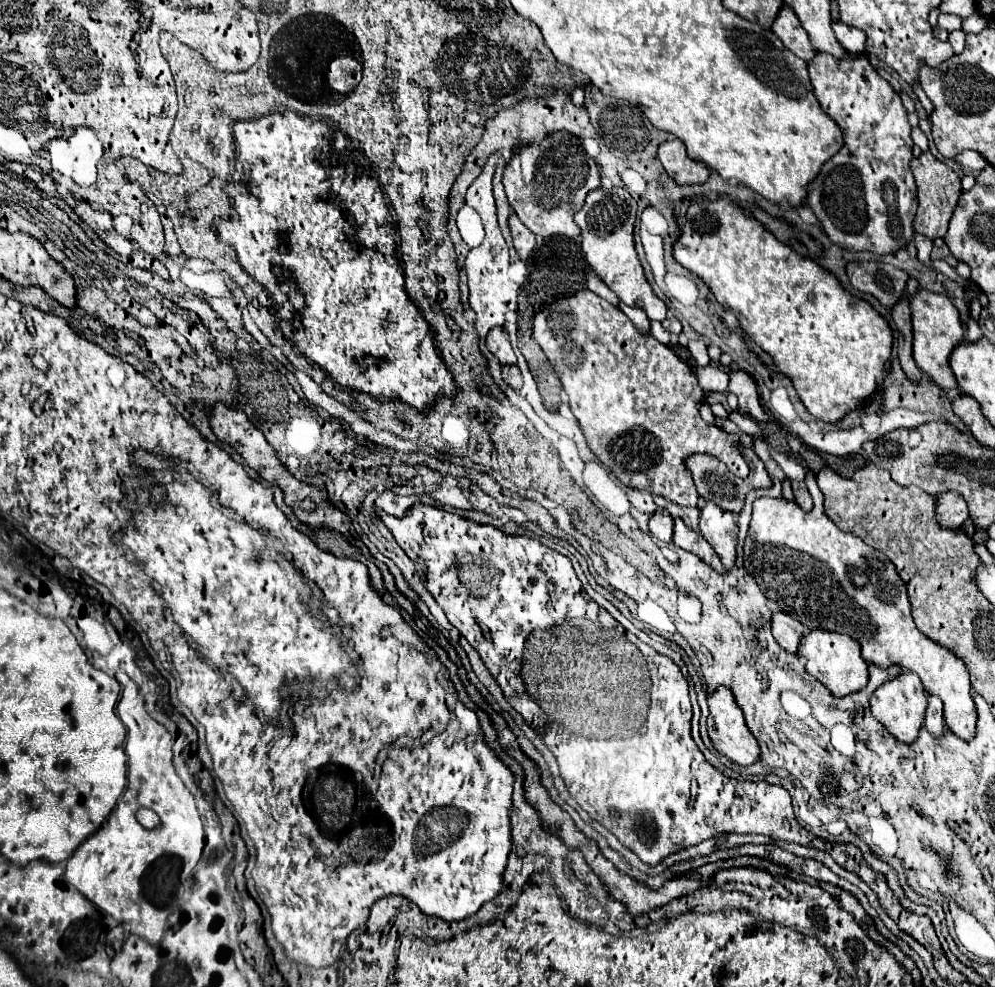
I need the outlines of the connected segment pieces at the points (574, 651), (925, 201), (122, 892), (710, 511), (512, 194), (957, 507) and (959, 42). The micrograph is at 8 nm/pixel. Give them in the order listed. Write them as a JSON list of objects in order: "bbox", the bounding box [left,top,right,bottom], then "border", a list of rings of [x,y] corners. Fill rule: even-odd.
[{"bbox":[377,503,813,867],"border":[[[415,503],[409,511],[405,511],[403,517],[393,517],[381,509],[377,509],[379,517],[383,519],[385,527],[393,533],[397,545],[413,559],[421,559],[425,563],[425,589],[433,595],[437,605],[445,611],[449,623],[469,641],[469,645],[479,653],[483,663],[487,665],[489,673],[501,687],[505,699],[511,703],[511,707],[531,725],[537,729],[539,737],[543,735],[543,743],[551,749],[559,763],[559,773],[567,785],[569,795],[579,803],[581,809],[589,813],[591,819],[601,823],[607,831],[611,831],[627,849],[631,849],[643,863],[655,867],[661,863],[667,855],[681,851],[691,845],[699,845],[705,839],[719,837],[721,833],[761,833],[773,839],[789,841],[789,843],[799,843],[799,845],[809,845],[813,841],[813,835],[805,831],[795,815],[793,815],[793,805],[791,805],[791,795],[787,789],[781,785],[769,785],[765,781],[753,783],[753,781],[737,781],[725,777],[721,771],[717,771],[707,759],[703,759],[703,753],[697,749],[693,737],[691,737],[691,701],[689,701],[689,685],[683,679],[679,667],[669,659],[659,655],[653,647],[645,645],[639,641],[633,633],[625,631],[605,609],[601,609],[593,599],[589,599],[583,593],[583,585],[577,579],[573,565],[569,557],[547,549],[539,541],[525,537],[525,535],[507,535],[501,529],[495,529],[493,525],[481,525],[473,519],[465,519],[461,515],[447,513],[437,507],[429,507],[423,503]]]},{"bbox":[911,151,961,239],"border":[[[931,151],[921,153],[911,161],[911,171],[917,183],[917,215],[915,215],[915,231],[935,239],[935,237],[945,237],[949,219],[953,215],[953,209],[957,205],[957,199],[961,195],[961,179],[953,169],[949,169],[943,161],[935,159]]]},{"bbox":[65,673,205,945],"border":[[[117,673],[117,681],[121,683],[121,699],[117,703],[117,715],[127,729],[127,741],[125,741],[127,787],[121,793],[109,819],[101,825],[101,829],[97,833],[93,833],[89,839],[85,839],[77,847],[73,857],[67,861],[65,879],[81,895],[85,895],[93,905],[97,905],[99,909],[109,913],[119,925],[123,925],[125,931],[139,935],[139,937],[147,939],[149,943],[157,945],[165,933],[167,917],[175,907],[179,887],[185,881],[189,881],[195,865],[201,859],[205,835],[203,835],[201,817],[195,807],[195,799],[189,793],[189,789],[183,785],[183,781],[179,779],[179,775],[175,773],[173,763],[171,763],[173,737],[161,723],[157,723],[155,719],[149,717],[149,713],[145,711],[143,699],[139,695],[139,687],[125,673]],[[139,807],[153,809],[161,817],[161,827],[157,827],[153,831],[145,831],[135,821],[135,811]]]},{"bbox":[701,501,737,569],"border":[[[707,501],[701,507],[701,535],[717,551],[723,565],[733,569],[737,545],[737,515]]]},{"bbox":[503,131,601,239],"border":[[[561,131],[545,137],[539,145],[527,145],[515,151],[505,167],[503,185],[513,211],[537,237],[549,239],[561,235],[573,239],[579,235],[573,213],[583,207],[587,193],[597,189],[601,181],[597,163],[585,155],[579,139]]]},{"bbox":[935,491,967,527],"border":[[[945,491],[935,497],[937,523],[941,527],[959,527],[967,519],[967,505],[955,491]]]},{"bbox":[949,31,965,55],"border":[[[951,31],[949,33],[949,43],[951,43],[953,51],[959,55],[965,49],[965,33],[963,31]]]}]

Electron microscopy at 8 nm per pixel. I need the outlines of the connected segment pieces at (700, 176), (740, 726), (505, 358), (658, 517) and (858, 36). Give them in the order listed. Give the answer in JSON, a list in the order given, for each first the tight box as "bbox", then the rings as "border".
[{"bbox":[659,139,709,185],"border":[[[669,139],[659,145],[659,161],[663,163],[667,175],[677,185],[693,185],[693,183],[705,183],[709,177],[709,169],[687,157],[685,145],[679,139]]]},{"bbox":[707,687,759,765],"border":[[[717,687],[709,693],[707,703],[709,703],[707,731],[709,731],[713,747],[733,763],[739,763],[739,765],[755,763],[759,759],[759,745],[757,745],[757,739],[753,737],[753,733],[749,731],[749,727],[745,723],[745,717],[743,717],[743,711],[737,705],[733,693],[725,687]]]},{"bbox":[487,329,517,365],"border":[[[491,329],[487,337],[487,349],[501,361],[501,365],[513,365],[517,361],[513,347],[509,343],[509,335],[505,329]]]},{"bbox":[649,509,673,543],"border":[[[659,509],[651,521],[649,521],[649,531],[653,537],[657,537],[659,541],[669,543],[671,541],[671,533],[673,533],[673,517],[669,515],[669,511]]]},{"bbox":[833,21,865,53],"border":[[[841,21],[833,23],[833,31],[837,41],[849,49],[849,53],[865,53],[865,31],[857,29],[857,27],[849,27]]]}]

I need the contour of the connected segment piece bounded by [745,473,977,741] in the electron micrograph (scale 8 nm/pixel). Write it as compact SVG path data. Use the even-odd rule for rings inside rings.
M809 473L805 481L815 501L811 513L801 511L797 503L791 503L787 499L761 497L753 503L751 527L745 539L745 557L751 557L751 567L747 567L749 573L755 577L767 599L775 601L783 613L801 621L807 629L825 629L851 635L855 641L859 641L861 653L867 663L873 663L881 669L899 665L903 671L917 673L925 691L929 695L941 697L945 705L945 725L957 737L965 741L973 739L977 705L971 697L971 683L965 665L949 649L933 643L915 627L907 587L895 571L895 565L881 551L869 547L853 533L843 533L841 529L837 529L833 521L823 513L823 493L817 487L815 475Z

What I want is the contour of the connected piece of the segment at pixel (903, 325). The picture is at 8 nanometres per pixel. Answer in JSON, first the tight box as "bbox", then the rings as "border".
{"bbox":[893,299,921,383],"border":[[[901,299],[893,311],[893,321],[897,325],[897,331],[899,331],[899,339],[897,339],[897,353],[899,353],[899,363],[901,363],[901,369],[905,371],[905,375],[919,383],[921,381],[921,371],[917,369],[913,357],[911,357],[911,339],[913,339],[913,329],[911,329],[911,309],[909,309],[909,299]]]}

